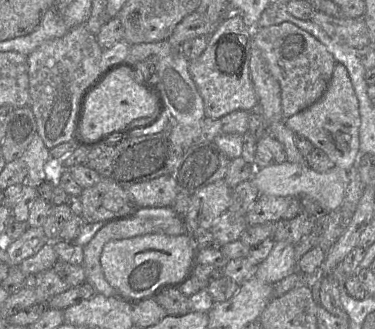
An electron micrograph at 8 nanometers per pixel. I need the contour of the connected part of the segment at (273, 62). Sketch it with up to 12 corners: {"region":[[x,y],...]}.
{"region":[[293,23],[253,29],[284,119],[324,95],[336,61]]}

